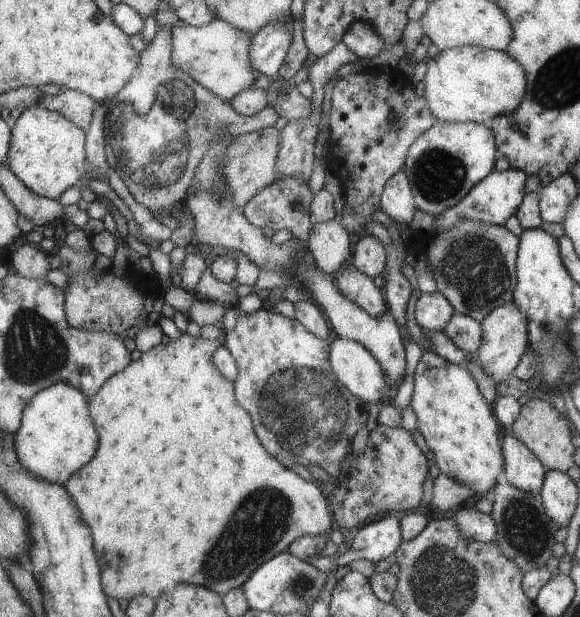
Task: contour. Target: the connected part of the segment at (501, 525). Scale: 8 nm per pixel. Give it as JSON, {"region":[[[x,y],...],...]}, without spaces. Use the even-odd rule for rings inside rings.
{"region":[[[501,481],[492,487],[488,497],[492,502],[488,514],[496,522],[496,536],[493,543],[523,574],[534,569],[547,568],[545,561],[551,557],[551,547],[555,543],[553,533],[560,527],[546,513],[540,494],[525,493],[509,482]]]}

